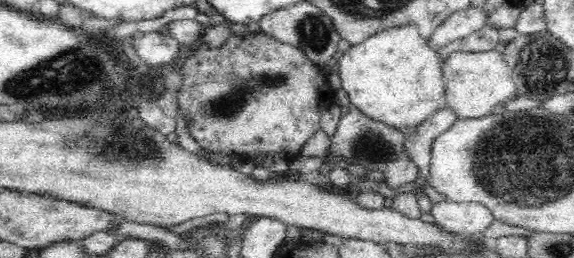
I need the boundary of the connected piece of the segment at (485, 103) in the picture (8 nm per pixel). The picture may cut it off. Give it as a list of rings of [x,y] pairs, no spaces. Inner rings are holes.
[[[495,49],[478,53],[456,50],[442,66],[446,87],[444,101],[448,108],[456,112],[458,119],[487,116],[496,105],[505,105],[508,100],[517,97],[517,88],[512,80],[508,62],[503,59],[503,54]]]

